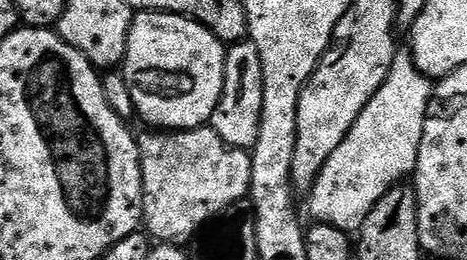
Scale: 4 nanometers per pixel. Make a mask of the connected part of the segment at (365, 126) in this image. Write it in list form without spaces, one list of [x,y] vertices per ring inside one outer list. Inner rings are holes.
[[[404,51],[397,52],[392,61],[392,70],[386,75],[382,87],[378,87],[370,103],[362,107],[362,115],[358,115],[354,127],[350,127],[346,139],[342,139],[342,143],[334,147],[334,155],[326,159],[326,167],[322,167],[318,179],[307,194],[313,222],[338,227],[349,235],[355,234],[362,223],[366,223],[366,215],[374,211],[374,203],[378,203],[378,199],[382,199],[382,195],[386,195],[390,187],[401,184],[415,174],[418,147],[422,143],[422,127],[426,123],[433,88],[433,82],[416,69],[411,56]]]

